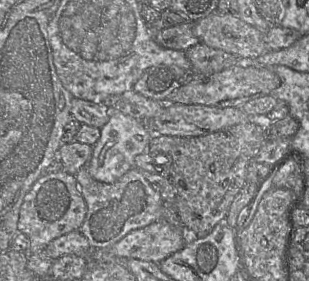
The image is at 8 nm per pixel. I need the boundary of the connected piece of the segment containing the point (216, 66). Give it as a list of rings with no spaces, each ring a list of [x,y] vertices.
[[[201,42],[186,50],[185,54],[191,64],[193,76],[210,76],[235,66],[240,59],[234,54],[211,48]]]

